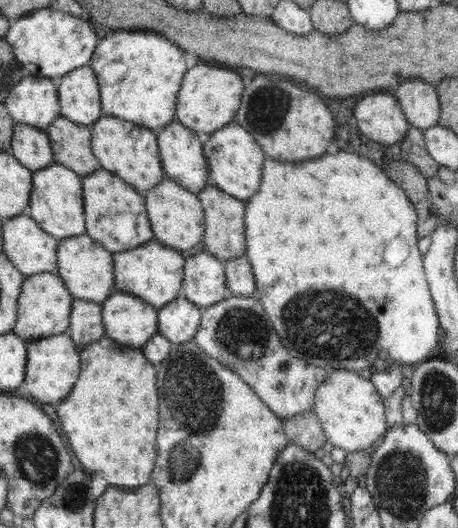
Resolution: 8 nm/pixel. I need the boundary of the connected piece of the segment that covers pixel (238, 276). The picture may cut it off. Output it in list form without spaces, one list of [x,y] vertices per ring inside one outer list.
[[[247,255],[224,261],[230,295],[252,297],[257,291],[256,274]]]

